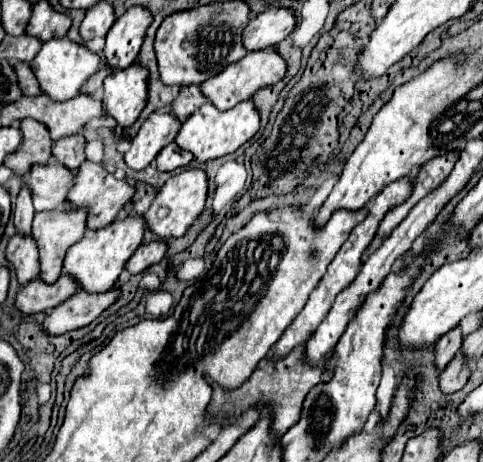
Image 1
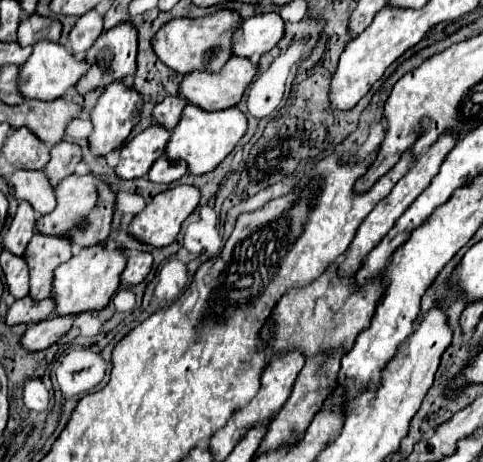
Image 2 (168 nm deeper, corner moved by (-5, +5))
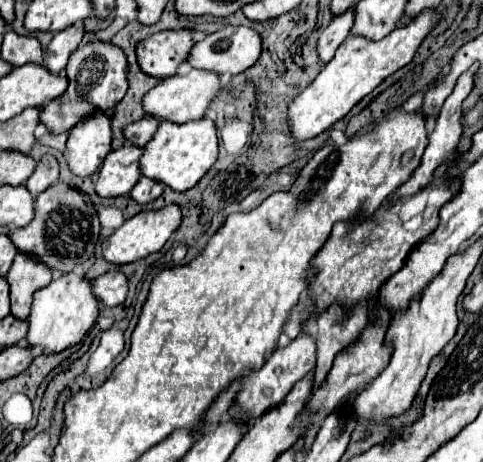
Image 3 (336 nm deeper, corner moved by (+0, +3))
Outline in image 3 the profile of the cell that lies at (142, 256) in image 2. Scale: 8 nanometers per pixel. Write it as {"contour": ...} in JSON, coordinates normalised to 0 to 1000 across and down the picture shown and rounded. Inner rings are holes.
{"contour":[[[224,587],[190,608],[190,639],[203,656],[224,665],[244,665],[265,639],[265,604],[248,587]]]}

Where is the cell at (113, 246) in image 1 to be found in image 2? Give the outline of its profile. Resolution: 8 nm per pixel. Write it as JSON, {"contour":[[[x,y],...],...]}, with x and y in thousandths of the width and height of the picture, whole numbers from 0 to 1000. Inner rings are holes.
{"contour":[[[197,526],[193,535],[164,539],[139,569],[122,574],[110,604],[118,677],[172,677],[172,673],[201,673],[213,669],[234,634],[246,626],[246,600],[263,574],[263,548],[255,535],[226,539],[213,526]]]}

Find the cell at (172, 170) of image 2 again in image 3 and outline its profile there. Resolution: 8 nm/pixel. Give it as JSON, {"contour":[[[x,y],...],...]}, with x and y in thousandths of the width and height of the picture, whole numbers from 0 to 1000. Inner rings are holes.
{"contour":[[[290,383],[290,392],[277,400],[277,409],[265,418],[282,439],[311,439],[327,431],[340,413],[340,400],[323,400],[323,392],[306,392],[302,383]]]}

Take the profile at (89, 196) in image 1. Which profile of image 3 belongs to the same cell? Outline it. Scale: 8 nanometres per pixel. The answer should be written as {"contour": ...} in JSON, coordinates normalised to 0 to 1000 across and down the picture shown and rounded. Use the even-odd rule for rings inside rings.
{"contour":[[[112,396],[99,413],[75,426],[70,474],[54,491],[21,500],[21,522],[41,548],[62,552],[104,587],[116,582],[124,591],[145,591],[149,582],[182,565],[182,556],[195,548],[203,509],[207,483],[199,452],[190,444],[178,444],[166,413],[133,396]]]}

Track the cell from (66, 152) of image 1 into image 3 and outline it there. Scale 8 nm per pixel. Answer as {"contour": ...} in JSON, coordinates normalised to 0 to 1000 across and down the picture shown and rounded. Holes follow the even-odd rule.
{"contour":[[[99,331],[79,348],[70,374],[58,383],[54,409],[75,426],[87,413],[95,413],[104,400],[112,400],[116,392],[120,392],[120,348]]]}

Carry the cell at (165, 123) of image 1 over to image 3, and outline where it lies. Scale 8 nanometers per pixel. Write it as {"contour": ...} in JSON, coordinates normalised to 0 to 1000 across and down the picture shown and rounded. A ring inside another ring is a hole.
{"contour":[[[257,314],[244,327],[228,327],[199,383],[195,413],[207,426],[265,422],[290,387],[290,323]]]}

